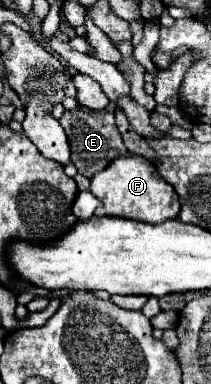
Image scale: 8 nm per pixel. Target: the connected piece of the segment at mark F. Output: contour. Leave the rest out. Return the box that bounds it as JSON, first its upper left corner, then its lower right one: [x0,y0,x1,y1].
[91,153,181,225]

